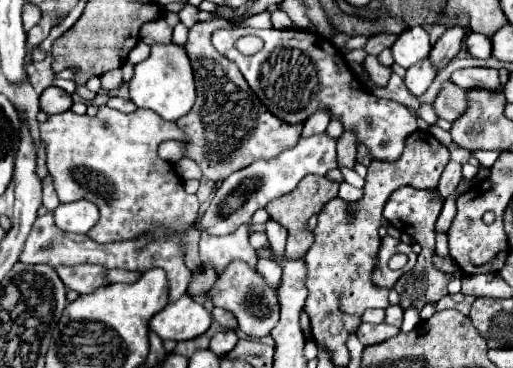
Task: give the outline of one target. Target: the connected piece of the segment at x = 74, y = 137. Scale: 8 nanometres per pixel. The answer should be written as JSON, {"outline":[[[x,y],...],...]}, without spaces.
{"outline":[[[102,105],[94,117],[66,111],[40,123],[46,167],[60,203],[86,199],[100,209],[100,221],[88,233],[96,243],[134,239],[150,227],[180,231],[196,221],[200,207],[196,195],[188,195],[174,165],[158,157],[158,145],[168,139],[184,141],[186,133],[150,109],[122,113]]]}

